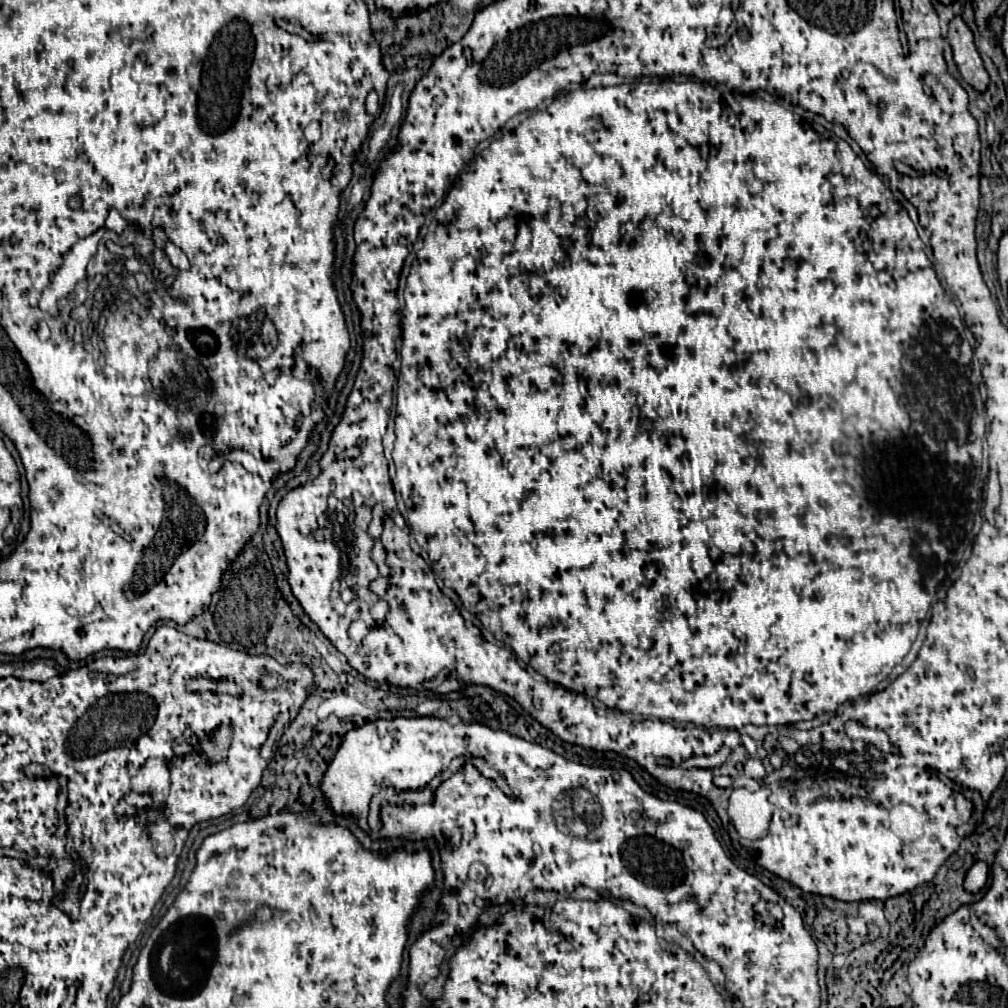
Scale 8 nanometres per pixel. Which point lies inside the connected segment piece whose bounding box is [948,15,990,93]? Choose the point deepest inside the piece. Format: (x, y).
(967, 58)

